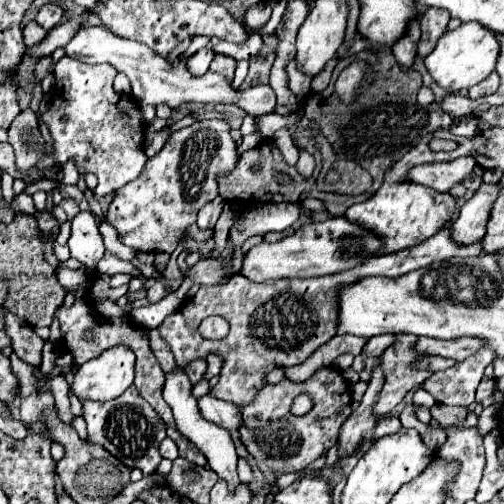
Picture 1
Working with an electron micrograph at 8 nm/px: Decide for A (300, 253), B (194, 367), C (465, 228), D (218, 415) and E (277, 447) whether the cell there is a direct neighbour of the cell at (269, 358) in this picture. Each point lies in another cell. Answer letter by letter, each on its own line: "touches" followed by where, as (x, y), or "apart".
A: touches (304, 277)
B: touches (194, 359)
C: touches (460, 243)
D: touches (222, 399)
E: touches (252, 398)

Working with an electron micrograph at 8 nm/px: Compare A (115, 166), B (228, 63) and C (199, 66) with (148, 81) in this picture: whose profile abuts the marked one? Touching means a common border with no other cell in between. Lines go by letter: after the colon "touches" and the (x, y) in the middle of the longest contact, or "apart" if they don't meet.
A: touches (91, 63)
B: touches (221, 74)
C: touches (191, 73)

